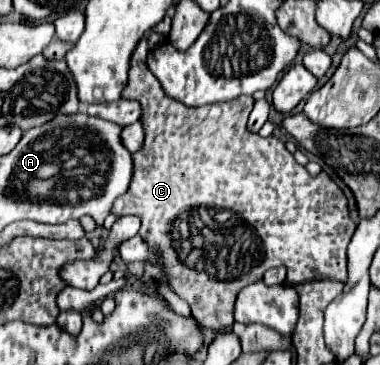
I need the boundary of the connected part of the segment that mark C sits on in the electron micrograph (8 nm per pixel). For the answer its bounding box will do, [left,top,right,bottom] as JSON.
[112,37,356,331]

